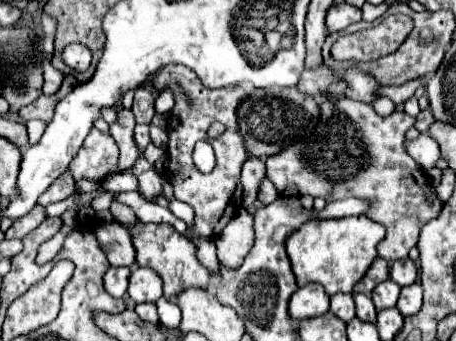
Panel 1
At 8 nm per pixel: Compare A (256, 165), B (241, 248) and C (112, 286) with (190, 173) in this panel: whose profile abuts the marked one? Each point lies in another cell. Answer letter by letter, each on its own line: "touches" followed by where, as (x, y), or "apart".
A: touches (241, 181)
B: touches (228, 222)
C: apart

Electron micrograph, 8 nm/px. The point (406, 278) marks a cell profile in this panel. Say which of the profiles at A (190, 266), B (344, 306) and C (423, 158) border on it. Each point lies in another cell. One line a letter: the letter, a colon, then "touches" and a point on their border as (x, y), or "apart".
A: apart
B: apart
C: apart

